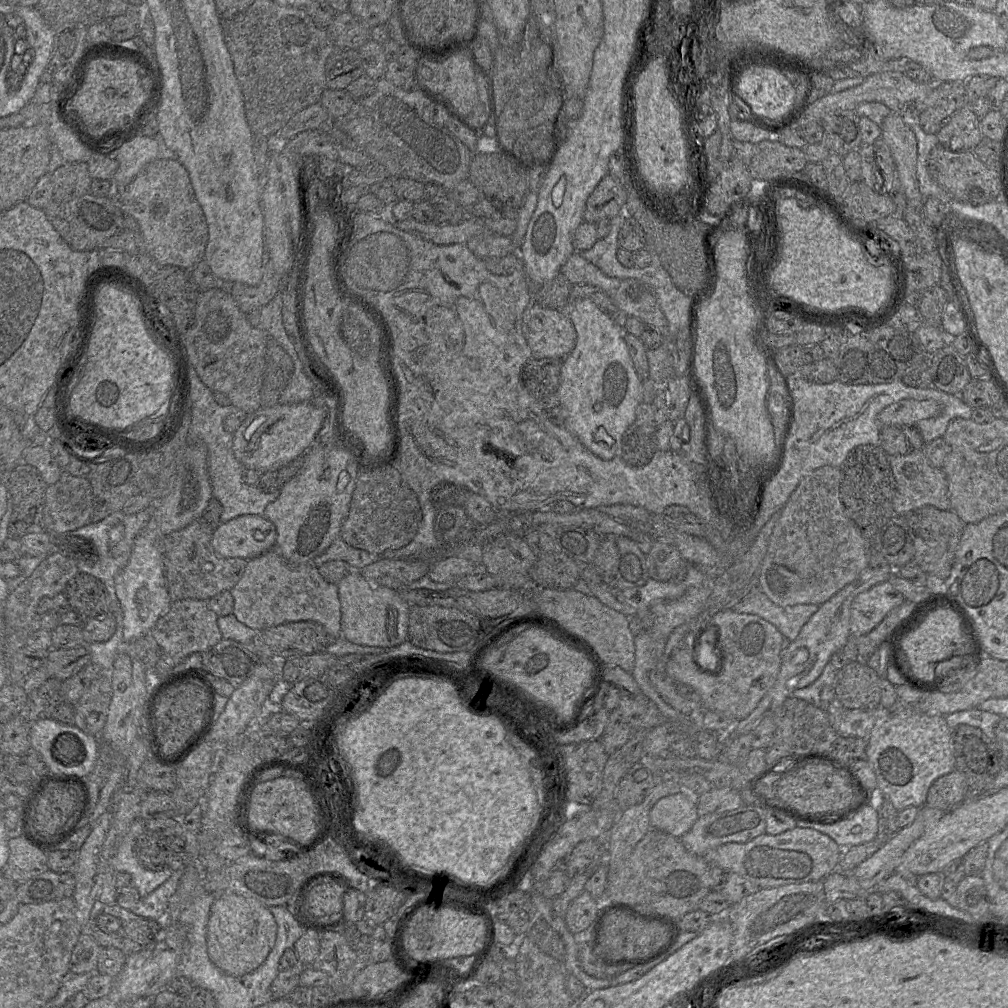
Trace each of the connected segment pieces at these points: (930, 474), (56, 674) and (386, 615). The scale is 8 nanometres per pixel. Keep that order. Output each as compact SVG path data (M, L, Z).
M913 449L905 455L889 456L890 467L895 479L893 509L895 515L905 516L909 512L931 505L941 510L950 510L948 480L942 468L934 467L923 449Z
M80 645L64 649L51 648L48 651L45 666L49 672L49 678L64 681L89 663L91 663L91 656L88 647Z
M351 570L338 583L341 608L341 636L354 644L390 648L408 638L410 606L395 589L364 578L359 570Z

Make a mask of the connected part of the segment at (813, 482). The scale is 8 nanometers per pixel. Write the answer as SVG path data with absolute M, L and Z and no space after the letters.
M822 466L805 476L781 509L768 549L762 561L757 587L776 605L822 605L868 567L871 544L849 518L840 499L842 472L840 468Z

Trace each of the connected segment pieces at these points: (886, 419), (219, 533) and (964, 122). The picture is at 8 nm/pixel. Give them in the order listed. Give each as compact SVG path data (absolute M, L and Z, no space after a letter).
M902 399L884 408L878 415L881 426L898 427L917 424L920 420L934 418L943 412L943 405L936 400Z
M246 514L220 523L211 544L219 556L250 560L274 549L276 539L276 527L264 515Z
M970 106L955 112L936 134L939 145L952 152L974 151L982 140L980 119Z

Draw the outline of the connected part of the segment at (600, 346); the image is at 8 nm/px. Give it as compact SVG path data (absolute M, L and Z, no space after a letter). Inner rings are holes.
M588 298L579 299L566 310L576 331L576 345L561 364L557 395L564 411L563 426L585 448L603 460L619 455L621 440L627 428L635 421L637 406L642 402L641 382L634 369L623 327L617 326L611 317L601 311Z

